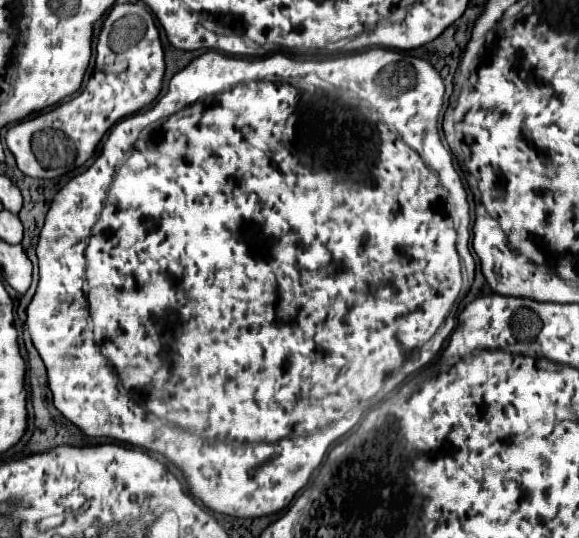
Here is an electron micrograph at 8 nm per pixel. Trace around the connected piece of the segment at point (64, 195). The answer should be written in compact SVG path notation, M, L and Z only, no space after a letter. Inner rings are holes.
M372 47L372 49L364 49L364 51L356 51L356 53L348 53L348 55L340 55L340 57L332 57L332 59L322 59L322 61L290 59L283 53L275 53L269 57L262 57L262 59L238 59L238 57L228 57L228 55L222 55L222 53L208 51L208 53L200 55L198 59L194 59L192 63L188 63L182 71L178 71L170 79L168 91L166 91L164 97L160 97L152 107L146 107L146 109L142 109L142 111L138 111L130 117L124 117L120 123L116 123L112 127L110 135L102 143L102 151L100 151L98 159L82 175L76 175L74 179L70 179L58 191L58 195L54 197L52 207L46 215L46 223L40 231L40 241L38 241L38 247L36 247L38 265L40 265L40 281L38 281L34 297L28 305L26 325L30 329L34 347L38 349L40 357L44 357L44 365L46 365L46 371L48 371L48 387L52 387L56 409L88 437L118 439L118 441L124 441L124 443L130 443L130 445L136 445L136 447L142 447L142 449L148 449L148 451L158 451L158 453L166 455L184 473L184 477L190 485L190 491L198 499L202 499L202 503L206 507L210 507L212 511L218 511L218 513L224 513L224 515L234 515L234 517L262 517L262 515L272 515L272 513L282 511L294 499L294 495L308 483L312 471L320 465L320 461L326 455L330 443L334 443L344 433L348 433L360 421L364 409L368 411L372 405L382 401L382 397L386 393L390 393L394 387L400 385L400 377L396 375L396 371L400 371L404 367L404 363L410 361L414 355L416 355L418 369L424 367L440 351L444 339L456 327L456 320L448 319L448 311L452 309L452 303L456 301L456 297L460 293L460 285L462 285L462 280L465 280L465 276L474 278L476 264L468 248L470 216L466 191L464 191L459 172L454 167L452 153L442 143L440 131L438 131L444 91L446 91L446 87L444 87L444 81L442 81L440 73L428 61L418 59L418 57L410 57L402 51L398 53L394 49L384 49L384 47ZM322 133L338 133L338 161L334 159L330 169L326 169L326 171L318 171L318 167L326 167L326 165L322 165L324 159L320 159L322 153L316 149L316 137L320 137ZM348 151L358 153L358 155L376 155L376 157L348 157Z

